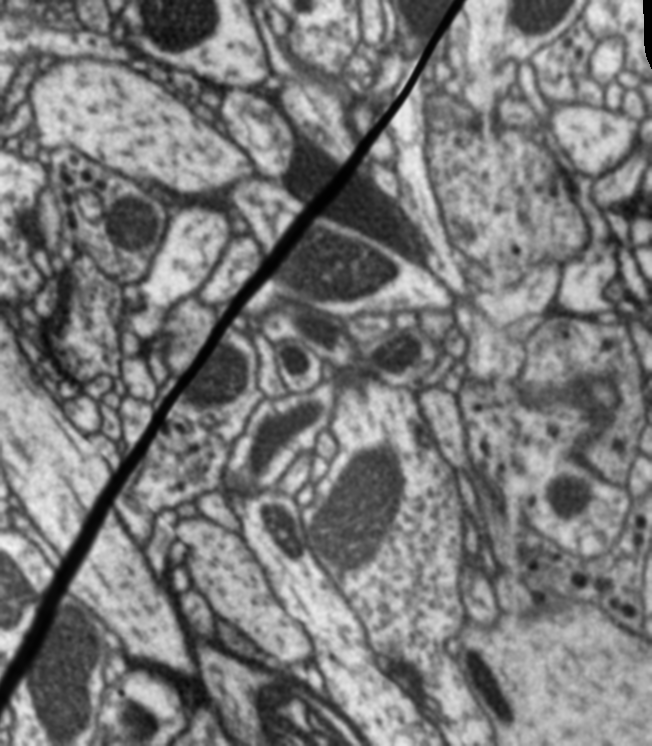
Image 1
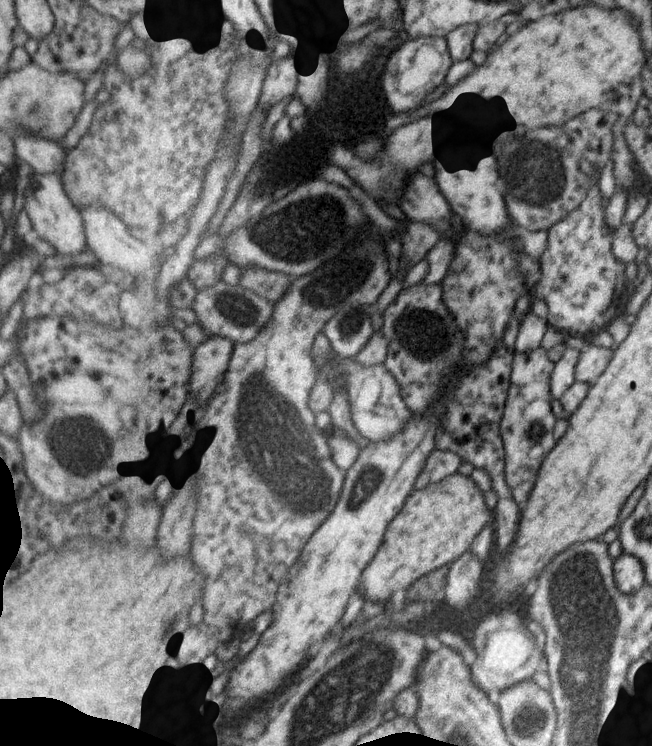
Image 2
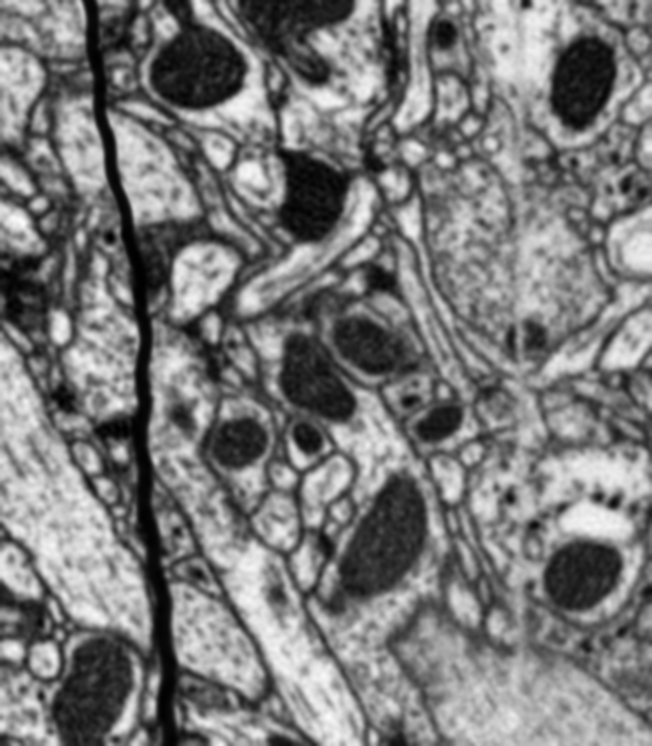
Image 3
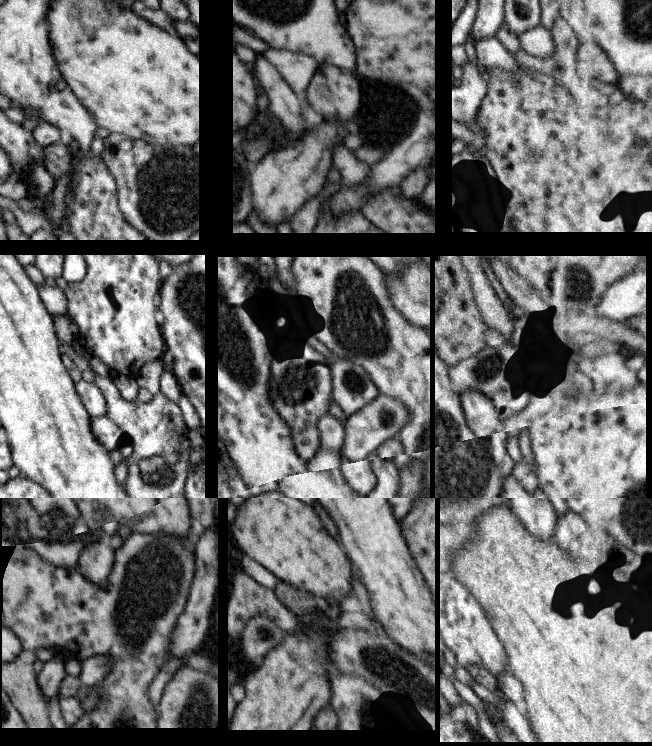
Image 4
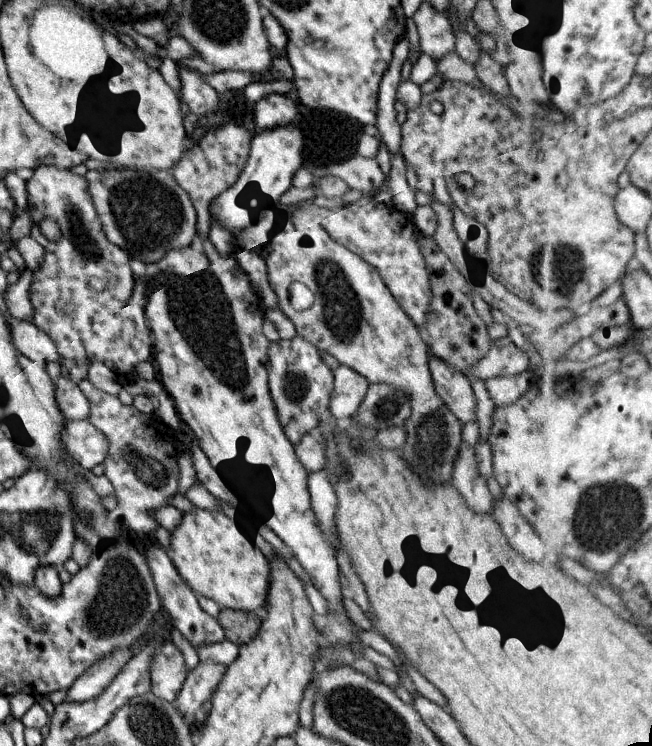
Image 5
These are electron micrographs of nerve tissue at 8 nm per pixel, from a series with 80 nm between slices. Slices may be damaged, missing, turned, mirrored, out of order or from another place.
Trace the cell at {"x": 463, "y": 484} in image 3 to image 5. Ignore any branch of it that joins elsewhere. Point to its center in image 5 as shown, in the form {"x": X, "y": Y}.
{"x": 452, "y": 387}

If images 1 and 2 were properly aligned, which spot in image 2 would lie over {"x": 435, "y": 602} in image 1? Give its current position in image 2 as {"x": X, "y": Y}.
{"x": 209, "y": 559}

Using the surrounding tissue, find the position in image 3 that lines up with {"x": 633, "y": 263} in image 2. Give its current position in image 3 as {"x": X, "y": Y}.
{"x": 54, "y": 356}

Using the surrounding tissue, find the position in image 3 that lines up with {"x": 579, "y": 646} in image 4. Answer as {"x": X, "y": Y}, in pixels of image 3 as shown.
{"x": 505, "y": 714}

